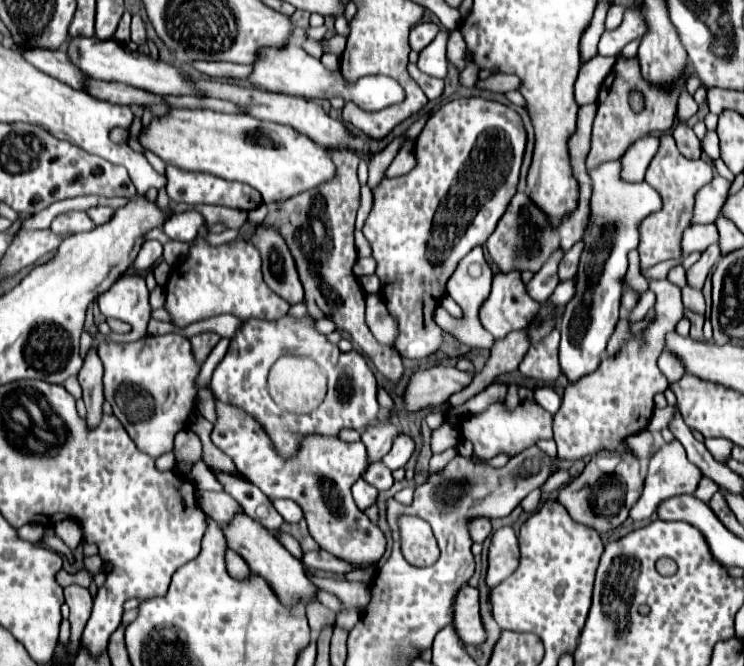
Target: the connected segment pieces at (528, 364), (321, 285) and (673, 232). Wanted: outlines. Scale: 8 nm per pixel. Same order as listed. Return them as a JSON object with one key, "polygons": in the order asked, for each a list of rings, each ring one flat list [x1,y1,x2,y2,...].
{"polygons":[[[555,327,547,339,541,339,541,343,531,345,525,353,519,371,527,377,541,379,541,381,553,381,562,374,558,359,560,343,560,331]],[[343,147,327,151,337,171,327,183,315,189,293,195,283,201,279,209,271,209,265,223,279,227,285,235,287,245,295,257,299,279,305,289,305,305,311,317,329,317,335,321,337,329,347,331,351,341,373,361,379,373,387,379,397,381,403,375,403,363,395,347,383,347,369,331,365,323,365,293,353,275,353,263,357,261,357,249,353,243,353,223,359,209,359,181,357,165,359,157]],[[663,133,659,135,659,149,655,153,655,157,651,159,651,165,647,169,645,181,661,195,663,207,657,213,647,215,641,223,639,223,639,257,641,257,641,267,653,267,661,261,667,259,679,259,681,257,681,239,683,239,683,231,691,225,693,219,693,205,695,205,695,195,697,191,707,185,713,179,713,167,709,163,705,163,703,159,687,159,679,153,679,149,675,147,675,139,671,133]]]}

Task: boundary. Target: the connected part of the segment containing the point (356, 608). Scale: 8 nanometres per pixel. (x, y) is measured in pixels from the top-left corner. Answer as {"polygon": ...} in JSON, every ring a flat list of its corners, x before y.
{"polygon":[[305,567,305,575,307,579,319,587,321,591,329,591,333,593,339,601,341,601,341,611,337,611,337,623,341,627,345,627,347,631,357,623,363,603,367,601,367,585,361,581,345,581,345,579,325,579,325,577,317,577,313,575,307,567]]}

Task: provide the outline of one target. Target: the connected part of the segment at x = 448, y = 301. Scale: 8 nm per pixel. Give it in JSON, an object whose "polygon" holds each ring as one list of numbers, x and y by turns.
{"polygon":[[445,295,442,298,442,301,440,301,440,306,455,318,461,318,463,316,461,307,459,307,459,305,457,305,457,303,449,297,449,295]]}

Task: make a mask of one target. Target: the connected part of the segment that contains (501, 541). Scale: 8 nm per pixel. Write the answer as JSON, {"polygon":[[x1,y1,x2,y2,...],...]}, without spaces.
{"polygon":[[511,527,493,533,487,561,489,567,487,567,485,583,487,583,487,591,491,593,491,589,495,589,519,567,519,545,517,545,517,535]]}

